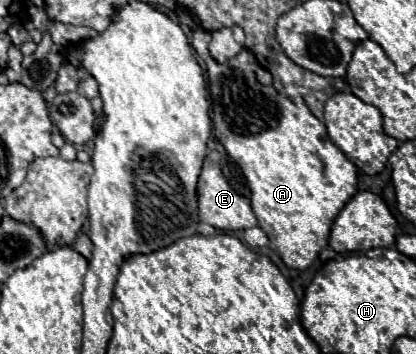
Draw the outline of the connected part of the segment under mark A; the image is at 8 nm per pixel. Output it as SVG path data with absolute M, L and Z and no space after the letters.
M200 27L192 31L192 47L208 65L214 135L224 145L228 155L240 165L252 191L252 209L258 217L258 225L266 231L266 235L270 235L270 247L290 269L308 269L316 261L320 251L328 247L328 235L340 209L356 195L356 165L346 159L344 153L330 141L326 125L318 121L306 105L298 107L286 95L280 95L274 87L258 83L254 75L258 63L248 49L240 51L236 57L232 57L232 61L216 63L208 53L208 43L208 31Z

